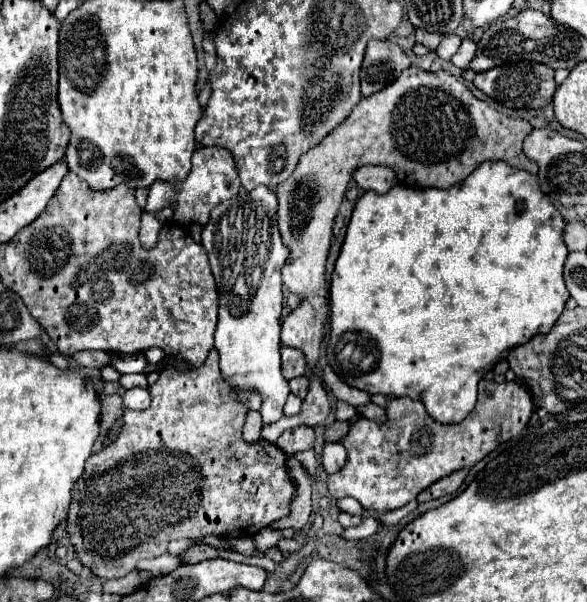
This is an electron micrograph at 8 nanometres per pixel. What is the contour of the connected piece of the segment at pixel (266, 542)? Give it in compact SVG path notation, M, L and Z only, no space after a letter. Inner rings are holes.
M271 527L262 529L253 536L257 553L265 553L266 550L277 546L281 538L293 538L295 531L291 528L285 530L273 530Z

